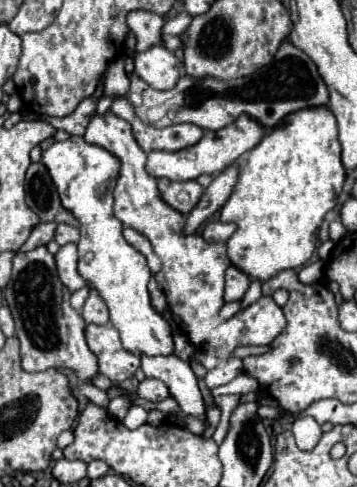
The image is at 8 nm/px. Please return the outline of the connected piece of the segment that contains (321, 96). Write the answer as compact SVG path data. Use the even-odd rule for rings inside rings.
M285 40L279 46L271 64L257 70L253 76L243 76L233 80L217 80L211 76L205 78L183 76L171 90L163 90L163 92L153 90L149 88L149 84L145 84L145 80L133 74L131 54L125 60L125 72L131 76L131 88L127 92L127 100L133 104L135 114L146 124L158 128L163 126L163 121L166 119L168 126L191 122L203 130L219 130L233 124L233 120L237 120L241 114L251 116L265 128L277 128L277 126L285 126L287 116L297 110L329 104L329 90L325 88L325 82L317 72L317 66L305 52L301 52L289 40Z

